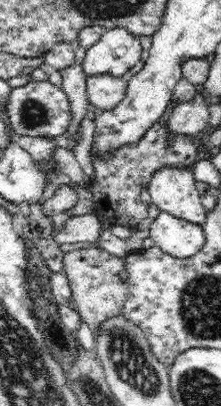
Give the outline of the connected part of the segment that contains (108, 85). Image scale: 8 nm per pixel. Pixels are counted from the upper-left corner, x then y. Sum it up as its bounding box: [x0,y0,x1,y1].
[85,74,126,110]

